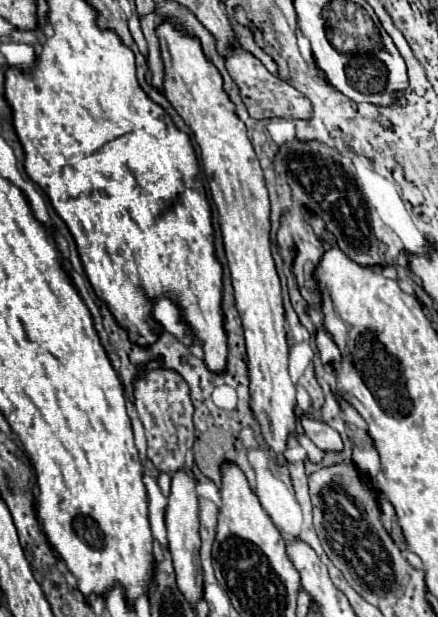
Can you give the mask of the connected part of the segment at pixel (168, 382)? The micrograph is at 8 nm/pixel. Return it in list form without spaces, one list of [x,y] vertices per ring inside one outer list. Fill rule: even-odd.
[[[159,361],[147,365],[141,379],[135,381],[135,409],[147,435],[147,457],[167,475],[185,469],[185,453],[193,447],[193,405],[189,385],[175,373],[161,369]]]

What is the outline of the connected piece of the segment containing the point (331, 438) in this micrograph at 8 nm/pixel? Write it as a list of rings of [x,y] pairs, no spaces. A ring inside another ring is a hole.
[[[309,415],[301,417],[301,425],[307,433],[307,437],[321,449],[321,451],[333,451],[333,453],[343,453],[343,441],[341,435],[331,429],[327,423],[319,423],[311,419]]]

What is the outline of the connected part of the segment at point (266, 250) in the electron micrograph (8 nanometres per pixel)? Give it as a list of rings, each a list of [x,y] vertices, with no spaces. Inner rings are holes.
[[[169,19],[155,27],[163,59],[163,93],[183,121],[195,133],[201,147],[203,171],[211,187],[211,197],[219,211],[219,225],[225,243],[225,255],[235,289],[237,311],[245,329],[251,411],[261,427],[263,441],[275,453],[277,463],[285,465],[287,439],[297,427],[295,383],[289,377],[289,345],[285,331],[285,311],[281,299],[281,281],[271,257],[271,203],[259,159],[247,137],[245,123],[235,113],[235,103],[223,89],[217,67],[205,57],[201,41],[177,29]]]

